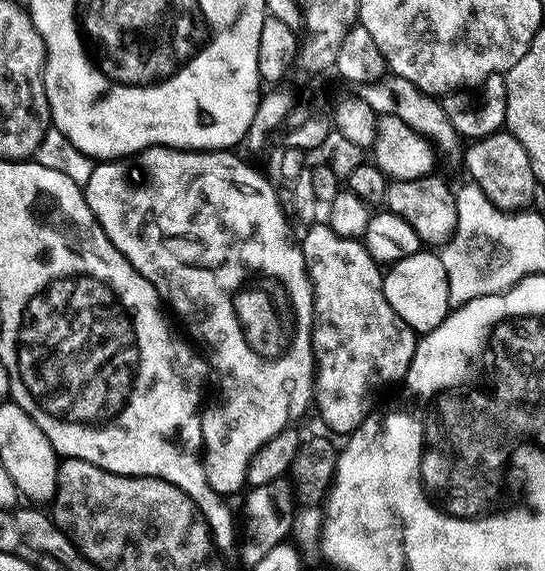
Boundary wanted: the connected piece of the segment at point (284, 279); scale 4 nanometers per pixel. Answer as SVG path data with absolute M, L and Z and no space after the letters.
M155 145L134 153L127 159L113 159L93 164L90 179L83 185L84 198L90 211L98 219L102 231L122 251L122 255L154 287L161 302L180 316L180 321L192 332L191 340L206 354L206 360L214 374L214 381L220 384L220 401L209 400L203 406L200 422L204 440L204 470L210 487L221 495L236 493L246 485L247 467L254 455L276 438L290 422L303 415L314 401L316 391L316 352L312 348L312 326L316 316L315 295L312 294L312 280L304 262L304 253L297 238L292 238L290 218L284 214L276 194L277 186L271 185L252 165L247 165L232 151L193 151L191 149L169 149L166 145Z

